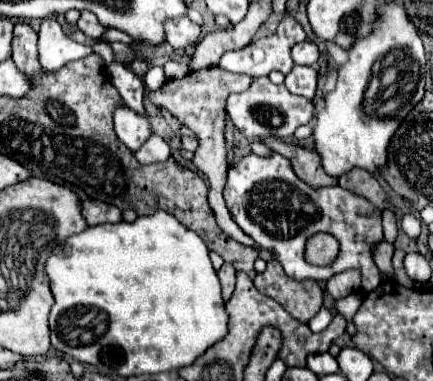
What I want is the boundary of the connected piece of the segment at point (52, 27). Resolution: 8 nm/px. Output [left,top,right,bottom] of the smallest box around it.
[38,17,92,71]

